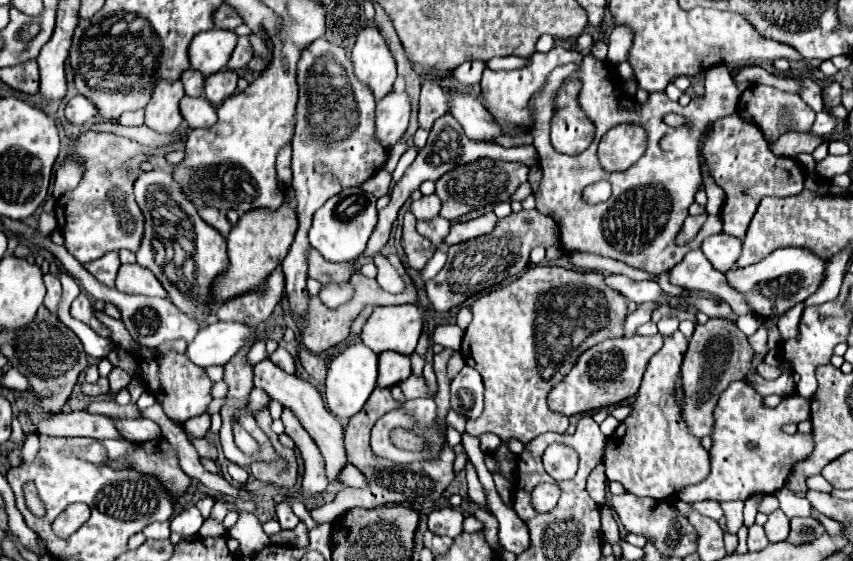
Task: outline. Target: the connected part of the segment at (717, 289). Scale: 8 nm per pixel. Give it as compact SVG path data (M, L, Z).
M700 248L690 250L686 258L670 270L670 282L686 290L702 290L726 300L736 316L754 314L752 306L746 302L746 296L734 290L726 282L726 276L710 266L708 258L702 254Z

